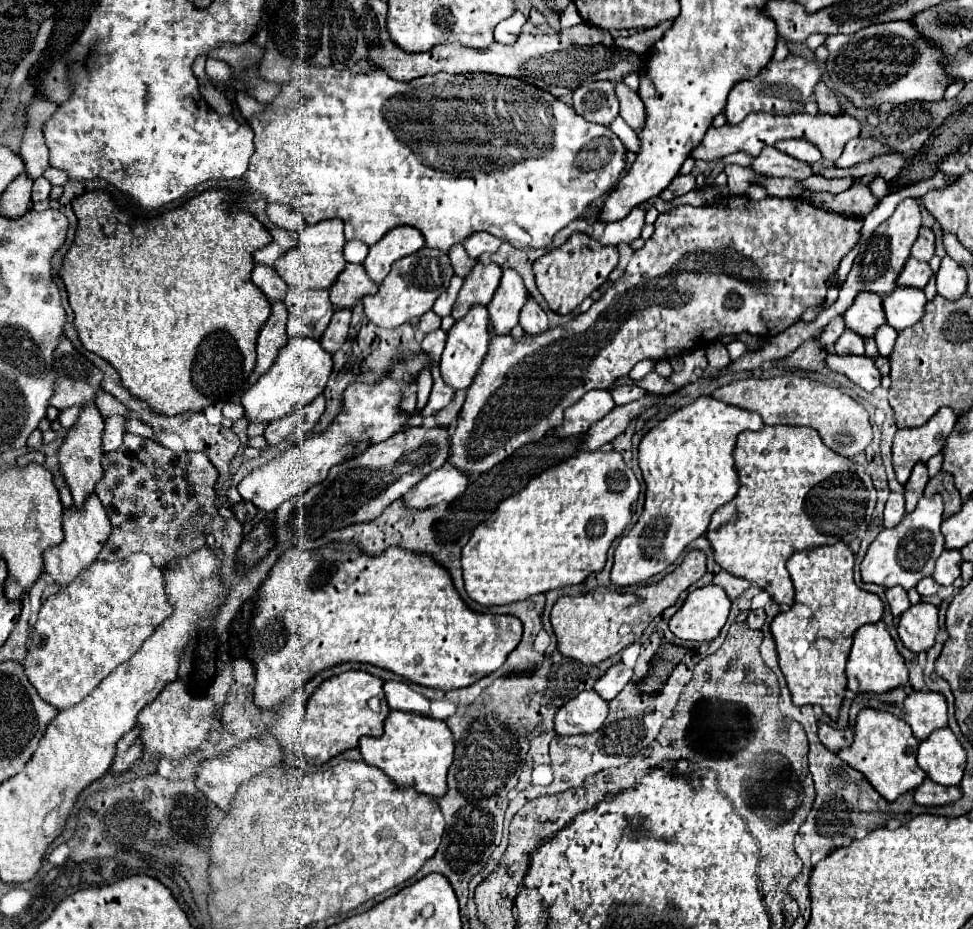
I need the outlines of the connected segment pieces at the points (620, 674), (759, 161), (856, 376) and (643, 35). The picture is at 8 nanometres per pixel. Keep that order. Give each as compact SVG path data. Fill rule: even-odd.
M620 661L620 663L612 665L612 667L606 671L606 675L600 677L600 679L594 683L594 691L596 691L602 699L612 701L612 699L624 689L624 685L632 679L632 675L634 675L634 669L624 667L624 663Z
M764 147L764 151L754 159L752 169L764 175L770 175L770 177L790 177L798 181L804 181L810 175L814 175L812 165L792 159L790 155L780 153L774 147Z
M826 353L824 363L830 371L836 371L840 375L846 375L850 381L860 385L866 391L874 391L880 385L880 371L876 369L874 361L866 355L854 357L854 355L834 355Z
M666 19L662 23L658 23L656 27L650 27L650 29L644 29L640 33L634 33L634 35L628 35L628 37L616 37L616 45L618 47L624 47L624 49L632 49L632 51L638 51L638 53L646 53L656 41L662 39L664 31L668 31L668 27L672 27L674 19Z

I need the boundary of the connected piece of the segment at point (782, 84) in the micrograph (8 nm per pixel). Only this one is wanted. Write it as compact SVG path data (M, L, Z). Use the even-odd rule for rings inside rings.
M788 55L784 61L770 61L764 71L758 73L754 79L746 79L734 85L726 103L726 119L730 125L738 125L748 113L764 111L776 115L790 115L790 113L818 113L816 101L812 97L814 85L820 81L822 71L818 63L806 61L796 55Z

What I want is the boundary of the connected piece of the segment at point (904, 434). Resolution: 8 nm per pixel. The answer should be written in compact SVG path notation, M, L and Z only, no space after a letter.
M950 407L938 409L928 423L916 429L898 429L892 445L892 465L898 481L904 485L918 461L928 461L942 449L946 435L954 429L956 413Z

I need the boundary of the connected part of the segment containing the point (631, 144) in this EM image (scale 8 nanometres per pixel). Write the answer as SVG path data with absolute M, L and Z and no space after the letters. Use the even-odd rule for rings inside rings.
M620 115L611 123L610 128L626 145L626 148L634 153L639 151L640 140L637 134L626 124Z

